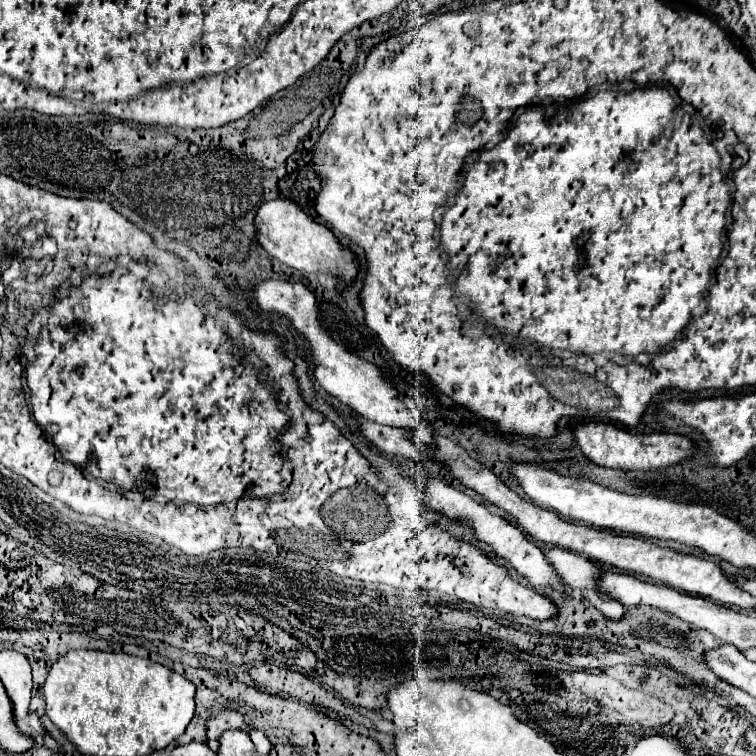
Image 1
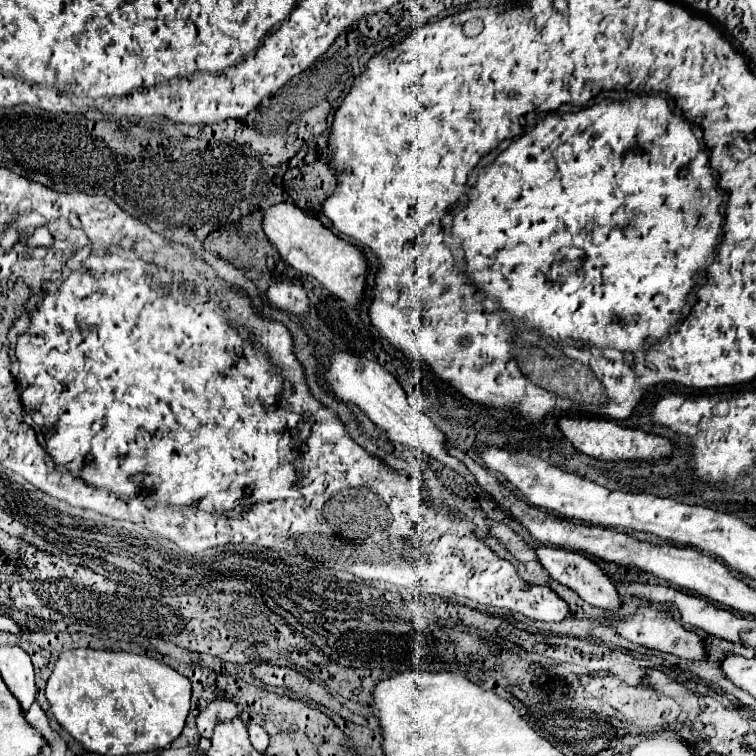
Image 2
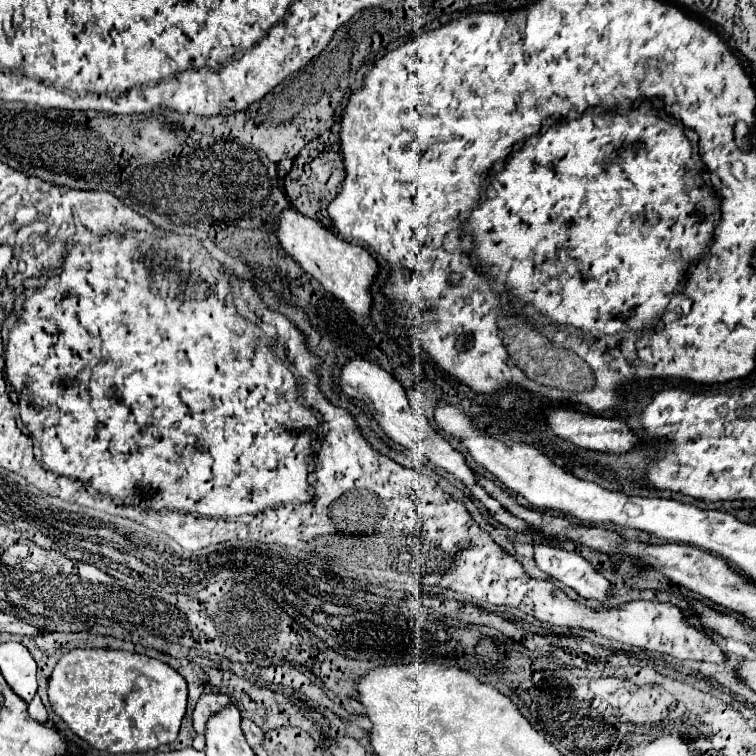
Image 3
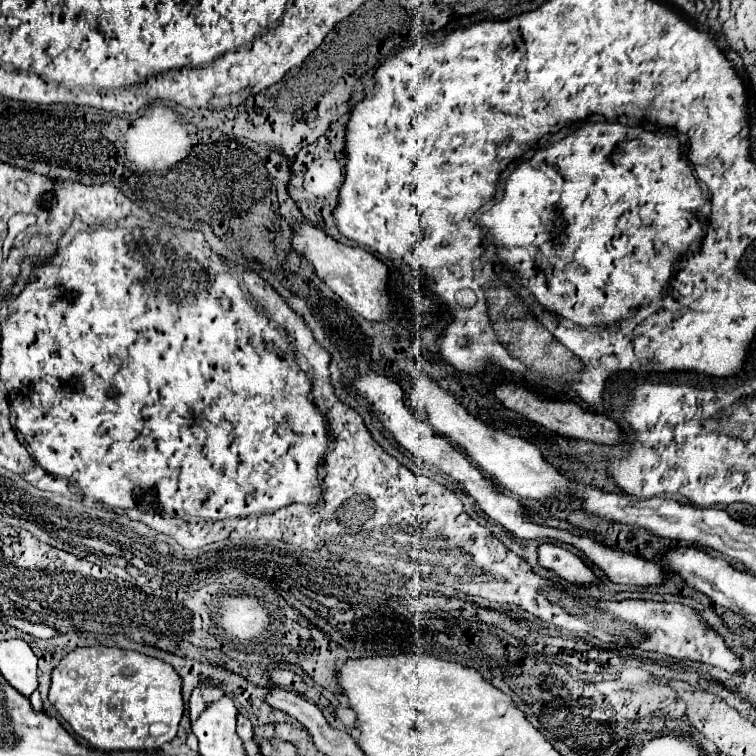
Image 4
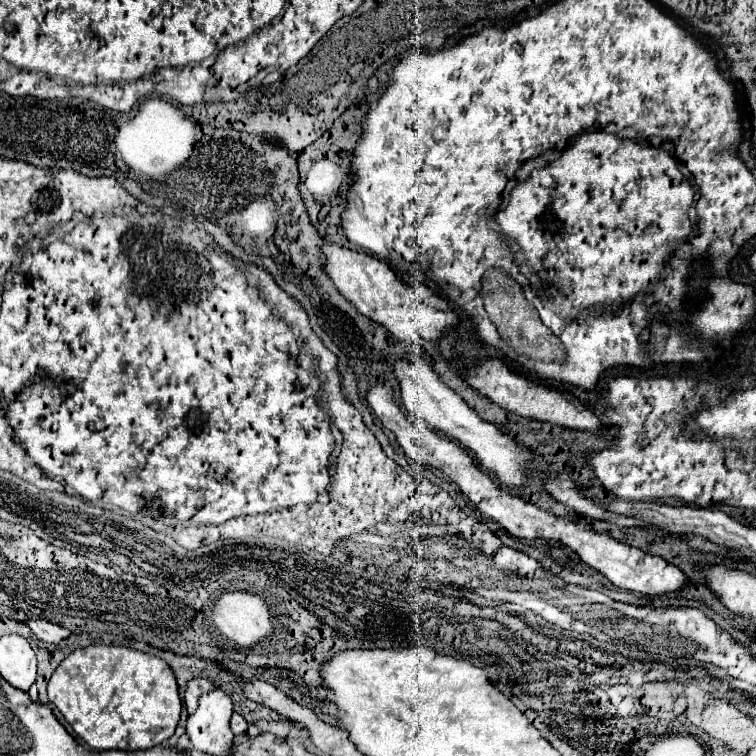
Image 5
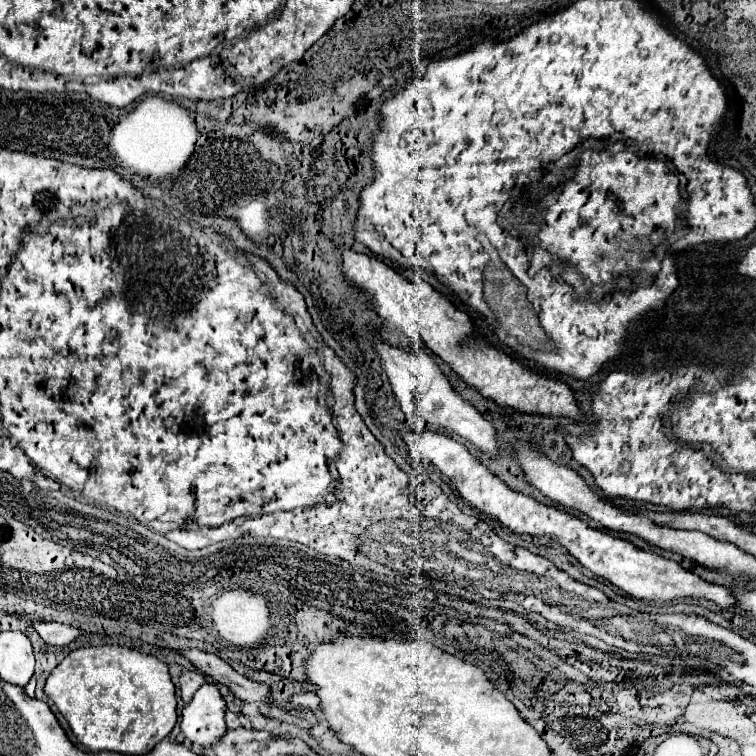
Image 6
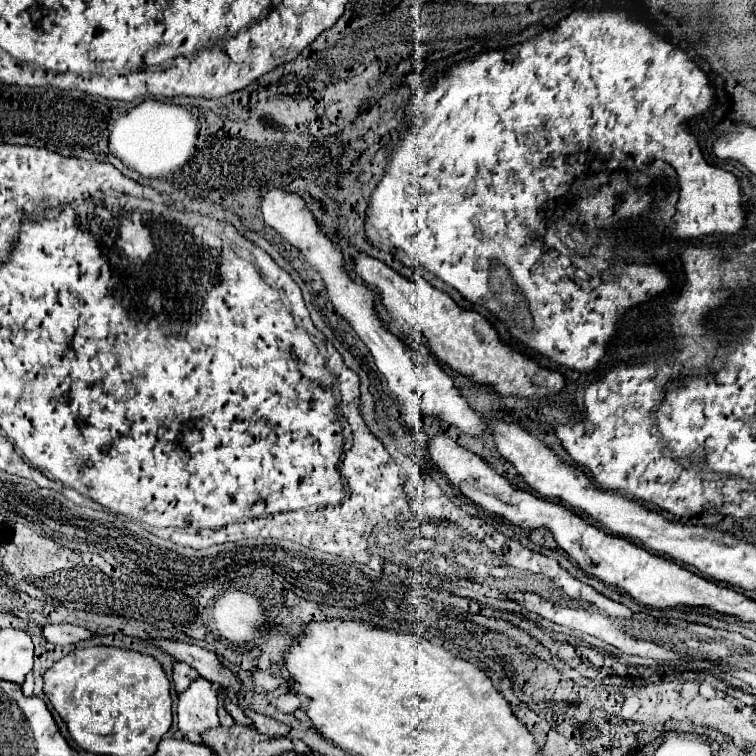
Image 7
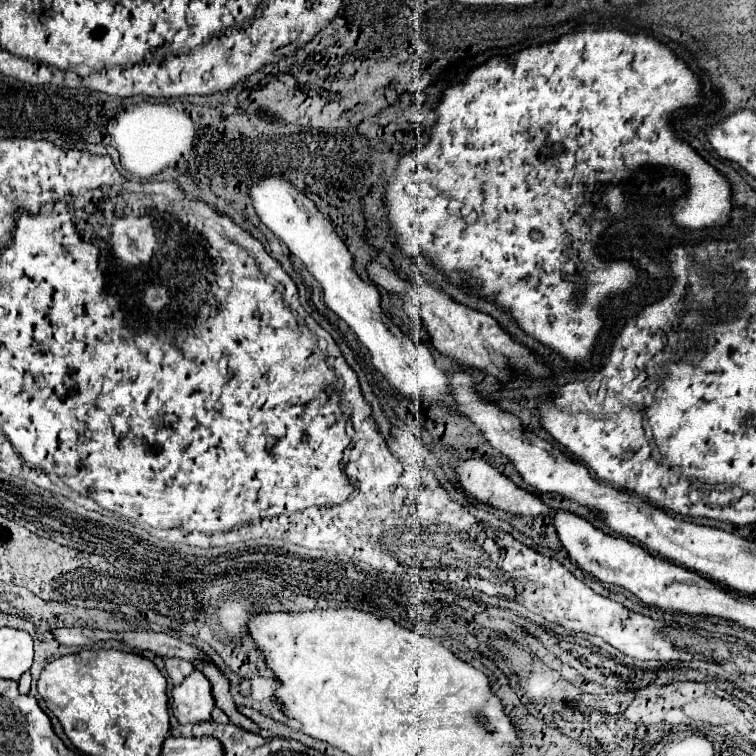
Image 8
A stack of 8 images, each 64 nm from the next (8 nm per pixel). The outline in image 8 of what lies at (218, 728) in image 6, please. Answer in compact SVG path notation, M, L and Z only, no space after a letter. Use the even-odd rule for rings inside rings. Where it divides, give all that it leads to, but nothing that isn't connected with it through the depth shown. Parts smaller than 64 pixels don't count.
M194 670L180 686L172 690L172 712L180 724L194 726L200 722L212 722L212 710L216 706L212 698L212 686L202 672Z

